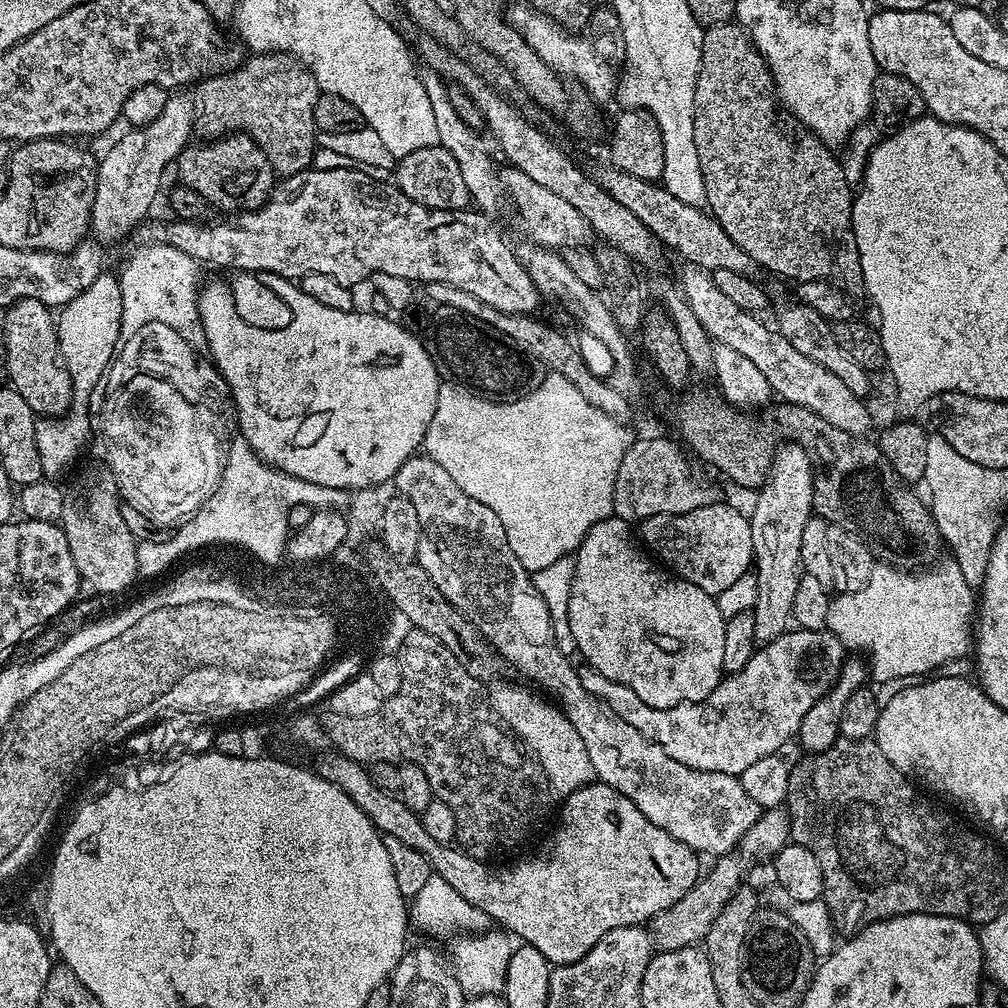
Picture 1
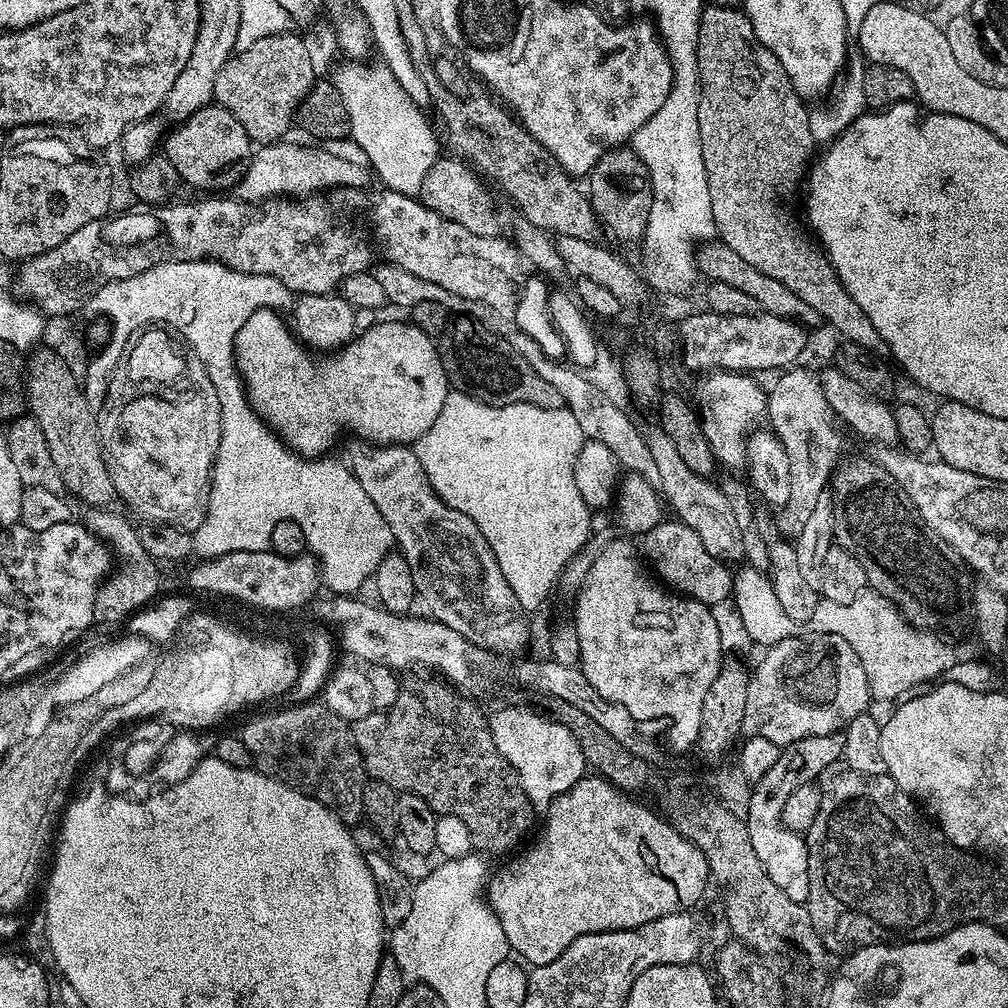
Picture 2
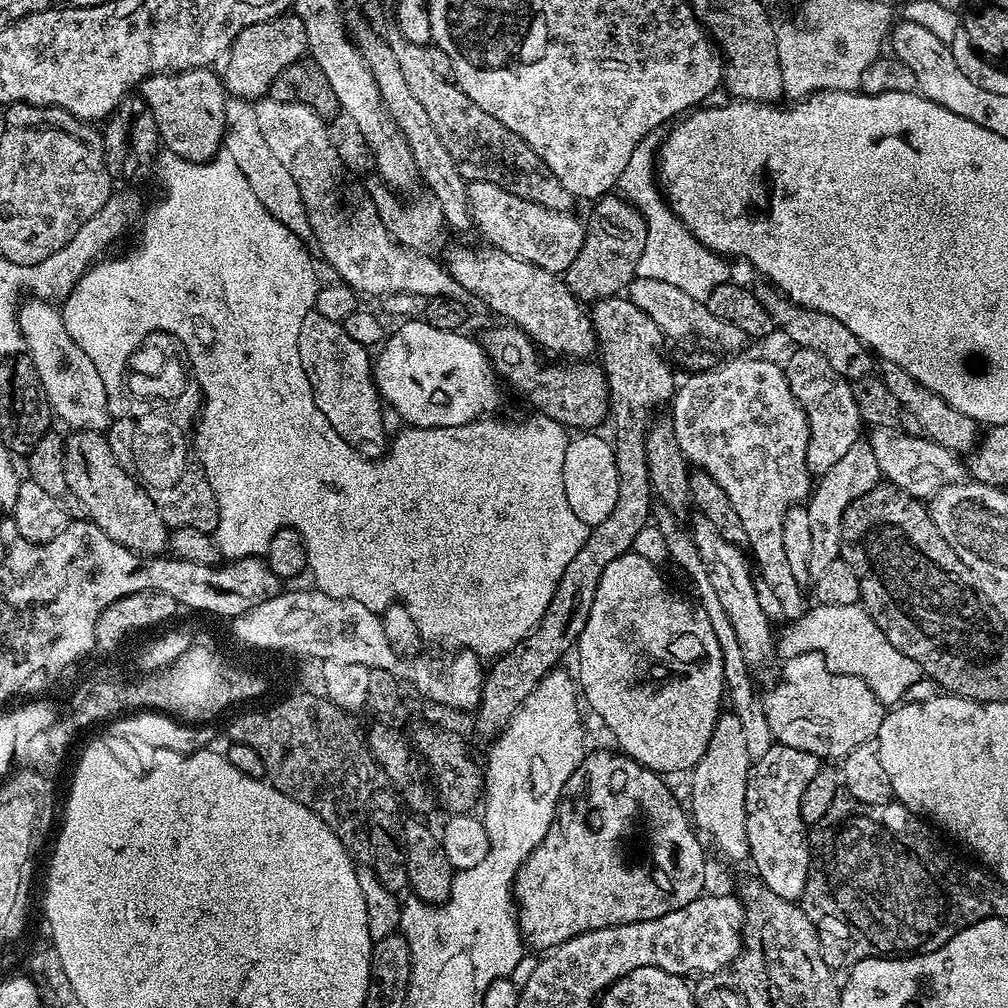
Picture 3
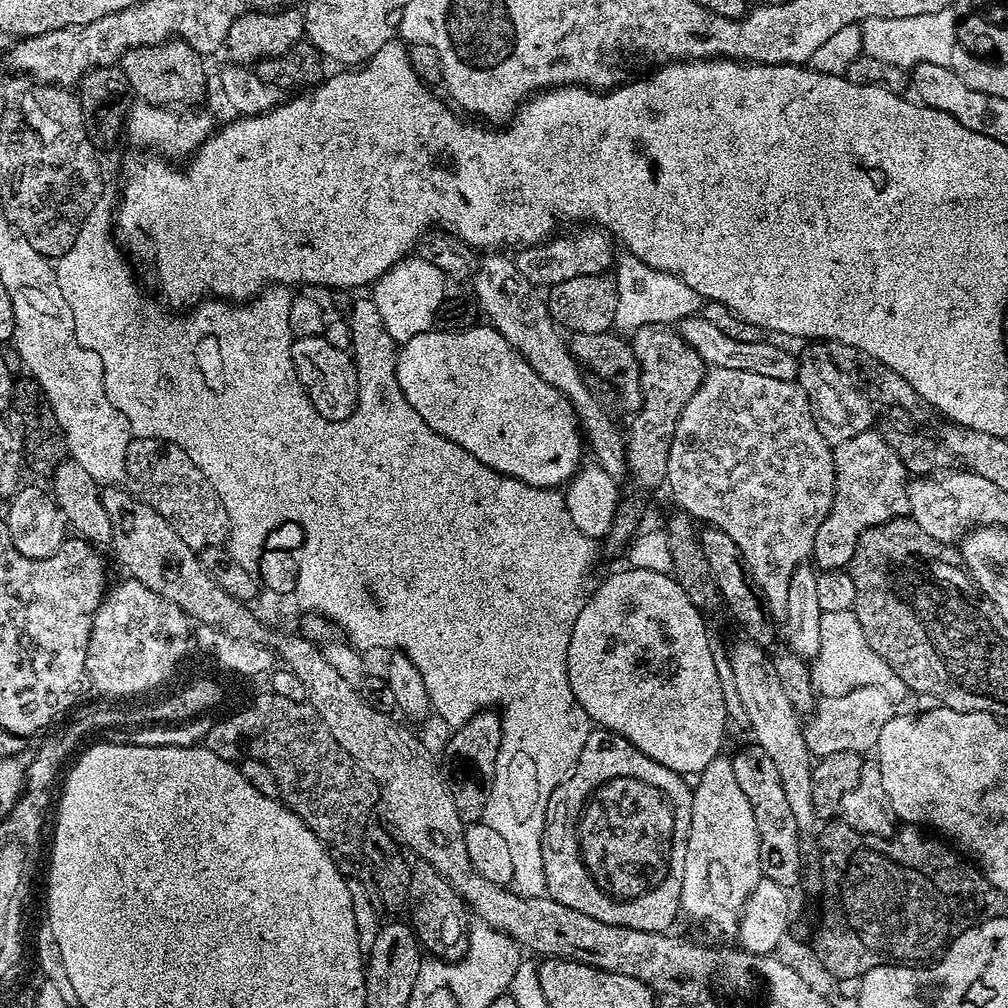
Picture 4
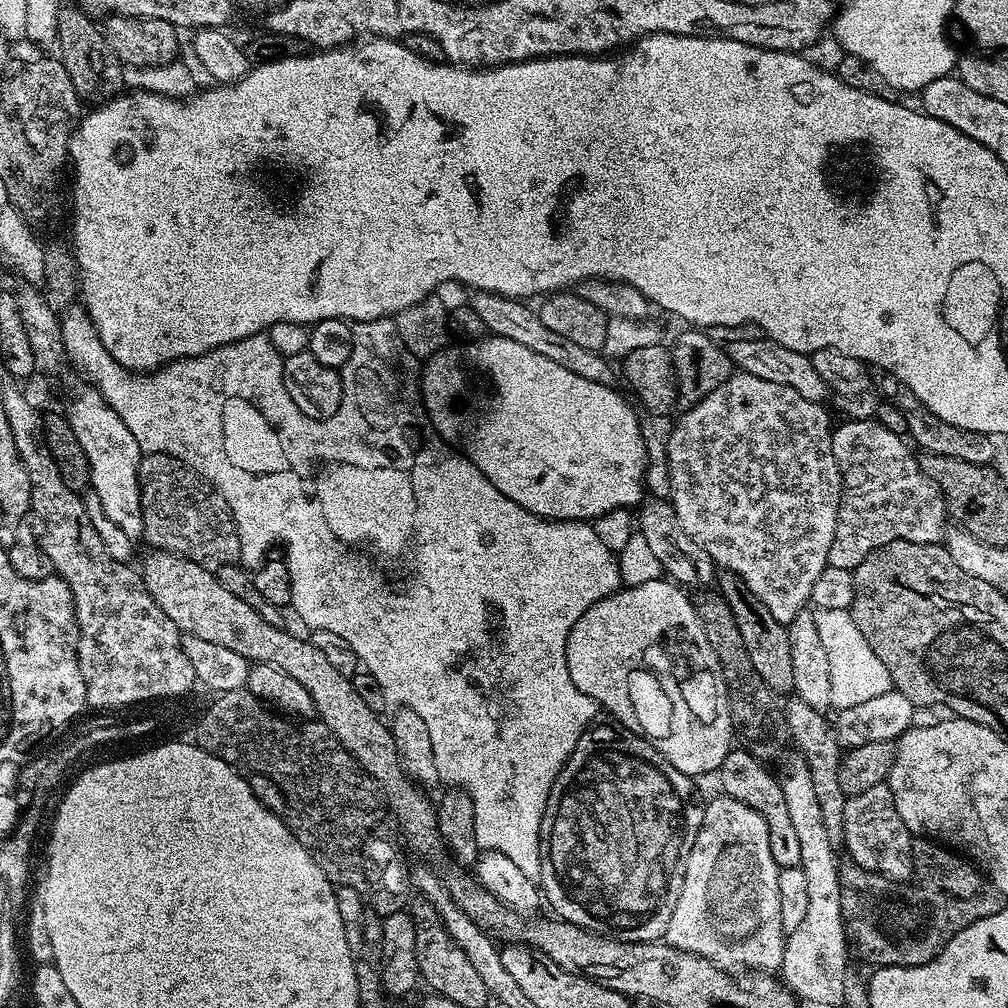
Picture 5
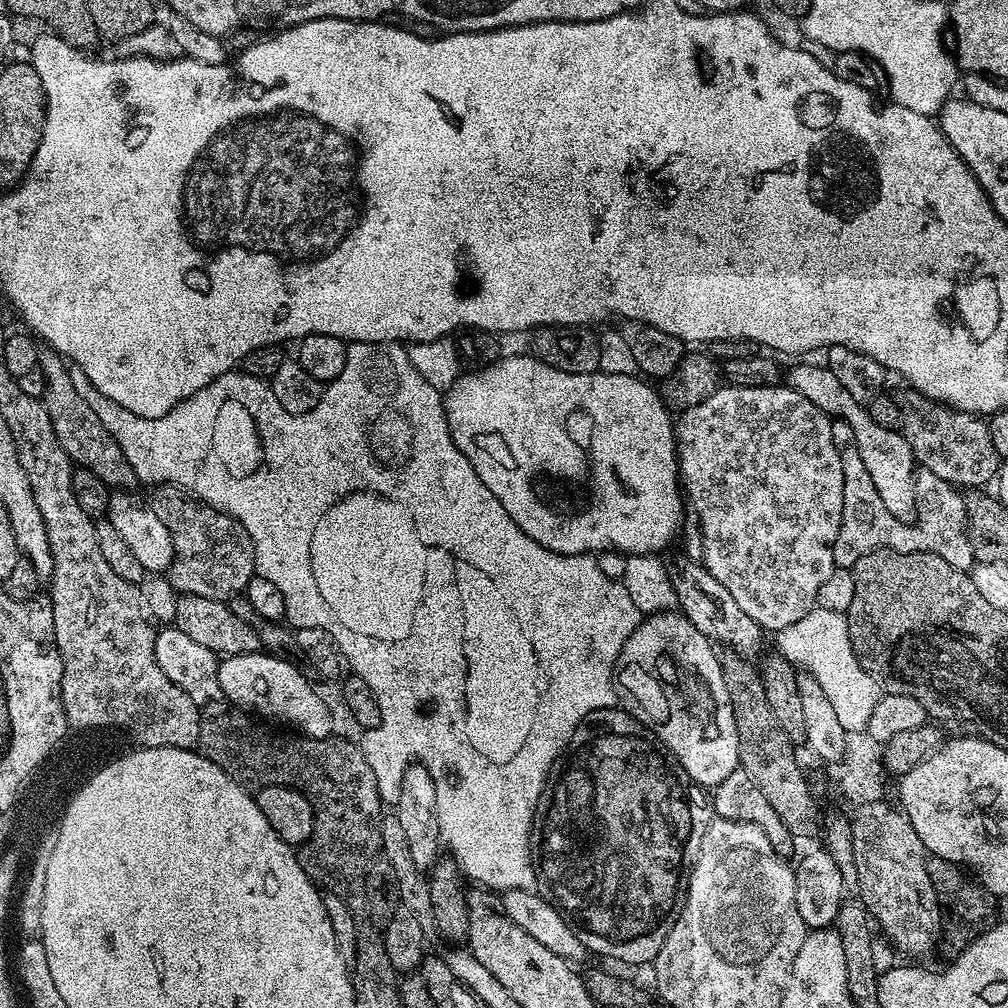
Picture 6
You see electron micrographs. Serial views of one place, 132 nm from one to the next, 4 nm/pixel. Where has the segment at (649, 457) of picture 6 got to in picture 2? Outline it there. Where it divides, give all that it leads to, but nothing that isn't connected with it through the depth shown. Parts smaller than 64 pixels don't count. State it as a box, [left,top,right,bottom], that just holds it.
[234,308,450,458]

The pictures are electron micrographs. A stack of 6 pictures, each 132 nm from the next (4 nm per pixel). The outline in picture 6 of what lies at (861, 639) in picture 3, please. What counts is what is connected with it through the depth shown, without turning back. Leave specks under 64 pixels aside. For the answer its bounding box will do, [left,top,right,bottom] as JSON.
[774,608,882,731]

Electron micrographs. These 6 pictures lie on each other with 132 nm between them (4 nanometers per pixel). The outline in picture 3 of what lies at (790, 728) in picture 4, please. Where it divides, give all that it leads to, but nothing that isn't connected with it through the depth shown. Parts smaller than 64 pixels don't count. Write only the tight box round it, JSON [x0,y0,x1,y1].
[690,514,774,666]

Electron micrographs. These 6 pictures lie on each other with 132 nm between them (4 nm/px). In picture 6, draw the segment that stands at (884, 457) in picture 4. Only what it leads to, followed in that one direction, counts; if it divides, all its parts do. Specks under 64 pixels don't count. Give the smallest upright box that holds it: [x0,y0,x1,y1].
[832,420,977,572]

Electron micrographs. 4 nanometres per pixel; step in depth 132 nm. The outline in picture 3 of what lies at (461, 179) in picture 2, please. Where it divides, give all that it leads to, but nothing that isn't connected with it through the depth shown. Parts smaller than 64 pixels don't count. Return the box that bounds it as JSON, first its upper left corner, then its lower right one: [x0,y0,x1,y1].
[467,180,585,274]

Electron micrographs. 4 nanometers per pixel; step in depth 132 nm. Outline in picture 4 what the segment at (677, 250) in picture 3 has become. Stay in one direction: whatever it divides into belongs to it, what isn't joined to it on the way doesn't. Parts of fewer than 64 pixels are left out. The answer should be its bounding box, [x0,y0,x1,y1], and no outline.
[614,259,703,332]

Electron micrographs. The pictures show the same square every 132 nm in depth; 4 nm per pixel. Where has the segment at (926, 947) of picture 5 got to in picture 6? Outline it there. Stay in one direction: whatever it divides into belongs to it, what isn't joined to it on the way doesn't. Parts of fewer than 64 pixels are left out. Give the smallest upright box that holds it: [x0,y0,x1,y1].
[926,856,997,954]

